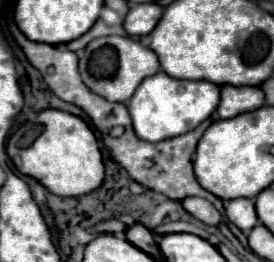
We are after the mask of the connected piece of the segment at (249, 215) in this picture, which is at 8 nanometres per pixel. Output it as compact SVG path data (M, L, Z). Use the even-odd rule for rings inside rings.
M236 198L226 202L226 218L234 222L244 234L248 234L258 224L258 214L254 208L254 200L250 198Z

